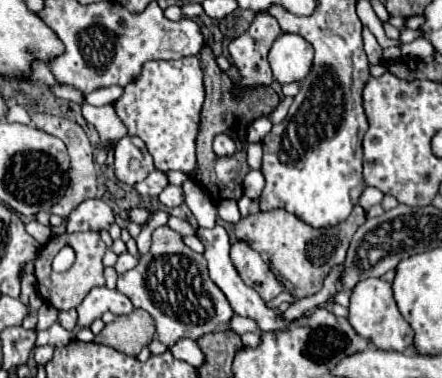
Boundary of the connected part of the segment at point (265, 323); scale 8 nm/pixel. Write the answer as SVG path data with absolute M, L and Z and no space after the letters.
M223 226L197 228L197 238L199 238L199 240L203 242L203 246L205 246L203 256L205 256L207 262L209 262L211 280L213 280L213 282L221 288L221 292L227 296L227 300L229 300L229 304L233 306L235 314L257 320L259 328L265 330L265 332L267 332L267 330L283 330L283 328L289 326L289 322L285 322L285 320L279 318L279 308L267 308L265 302L259 298L259 294L257 294L253 288L245 286L245 282L243 282L241 276L237 274L237 270L235 270L235 266L233 266L233 262L231 262L231 258L229 258L229 236L227 236L227 232L225 232Z

